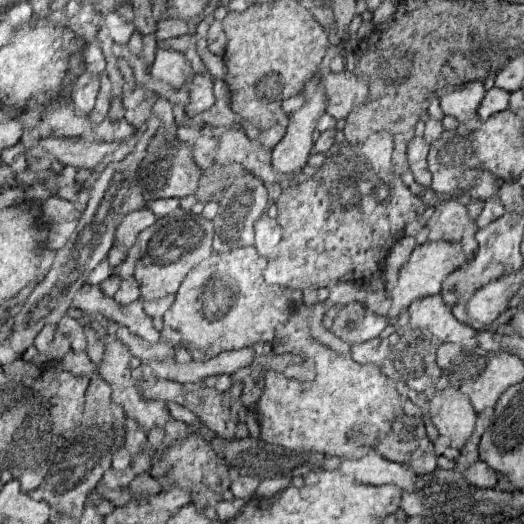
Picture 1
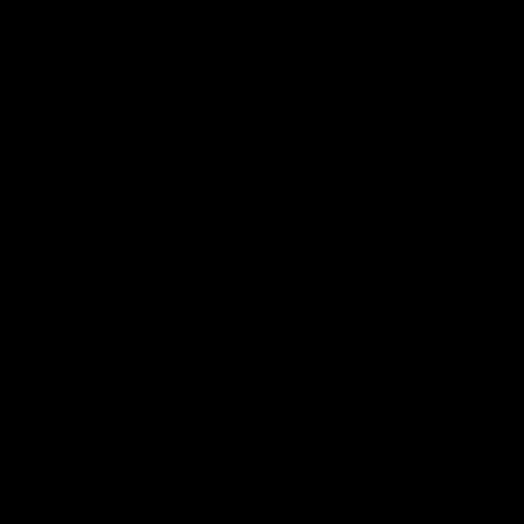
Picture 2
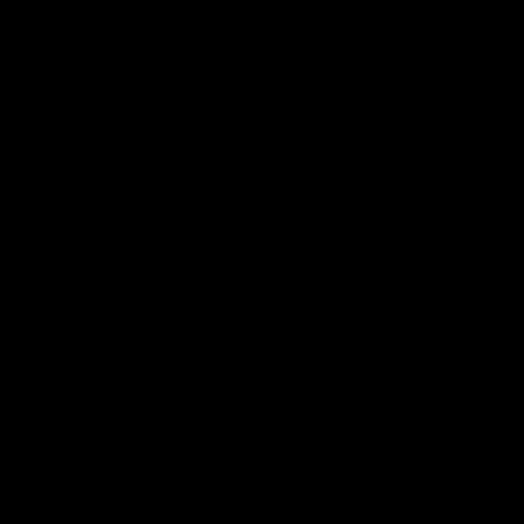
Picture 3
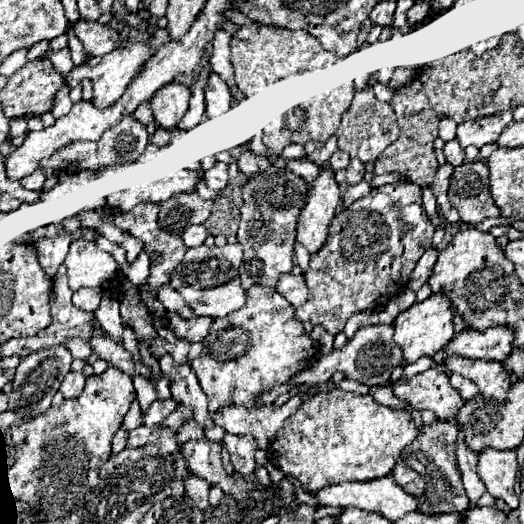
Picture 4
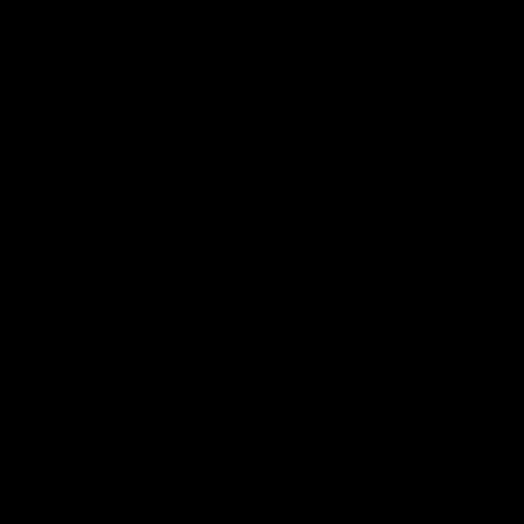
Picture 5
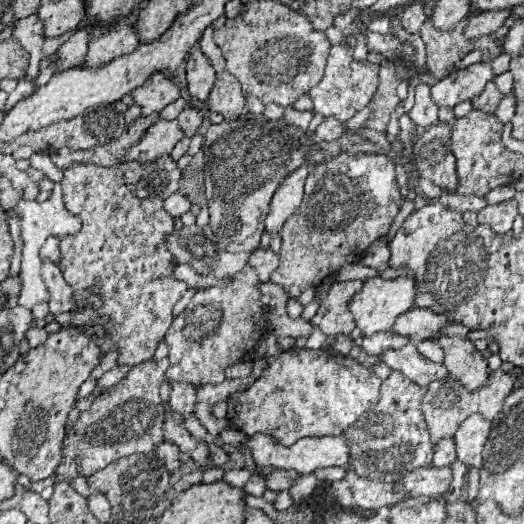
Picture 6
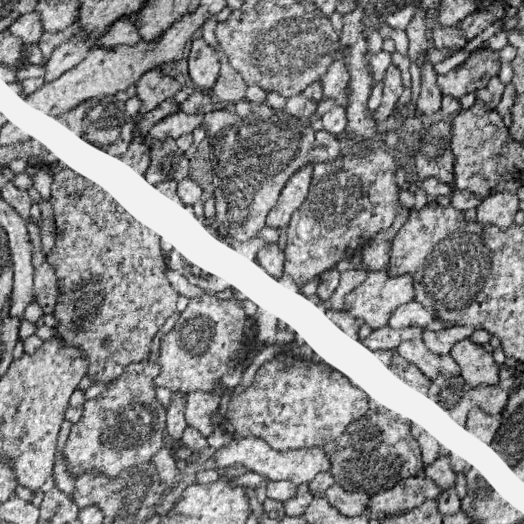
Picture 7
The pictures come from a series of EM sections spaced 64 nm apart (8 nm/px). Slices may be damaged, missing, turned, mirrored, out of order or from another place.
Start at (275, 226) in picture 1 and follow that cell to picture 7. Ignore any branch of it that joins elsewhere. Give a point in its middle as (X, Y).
(272, 257)

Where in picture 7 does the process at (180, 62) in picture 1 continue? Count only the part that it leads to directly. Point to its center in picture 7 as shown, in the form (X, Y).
(156, 87)

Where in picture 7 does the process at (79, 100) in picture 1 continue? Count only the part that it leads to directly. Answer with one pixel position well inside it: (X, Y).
(123, 33)

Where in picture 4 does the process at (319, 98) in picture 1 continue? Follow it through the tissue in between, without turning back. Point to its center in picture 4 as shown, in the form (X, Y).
(323, 197)

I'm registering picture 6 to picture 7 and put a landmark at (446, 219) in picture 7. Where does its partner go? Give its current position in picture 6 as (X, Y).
(443, 222)

